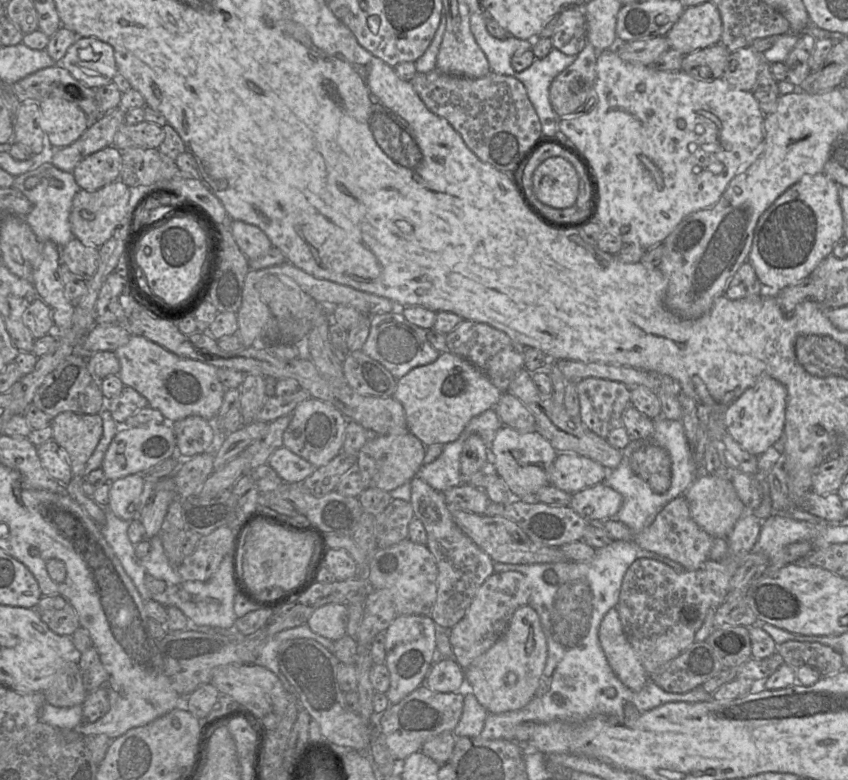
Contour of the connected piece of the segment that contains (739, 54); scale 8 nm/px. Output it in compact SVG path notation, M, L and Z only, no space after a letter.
M751 47L740 48L730 53L722 78L733 88L752 91L763 61L763 53Z

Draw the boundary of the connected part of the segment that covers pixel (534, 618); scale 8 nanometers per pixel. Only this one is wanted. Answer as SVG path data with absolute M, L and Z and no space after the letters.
M529 605L519 607L513 614L502 637L465 670L465 689L470 691L488 713L500 714L526 706L534 697L547 660L547 642L537 612Z

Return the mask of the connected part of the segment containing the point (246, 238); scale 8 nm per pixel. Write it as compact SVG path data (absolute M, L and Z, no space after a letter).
M232 220L230 229L238 247L248 259L256 259L272 247L267 235L255 225Z

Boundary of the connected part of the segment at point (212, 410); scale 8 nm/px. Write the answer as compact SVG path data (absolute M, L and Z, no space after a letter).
M131 335L128 342L118 347L114 353L120 363L120 370L117 375L122 383L144 396L148 400L149 406L159 410L167 422L174 423L188 416L200 416L207 421L214 421L226 390L218 380L215 366L180 357L139 335Z

